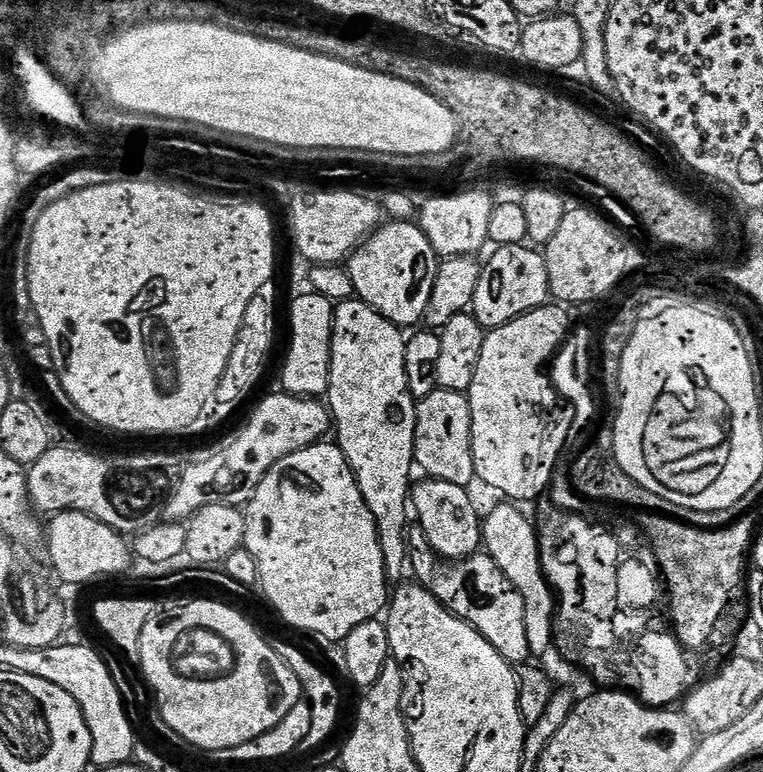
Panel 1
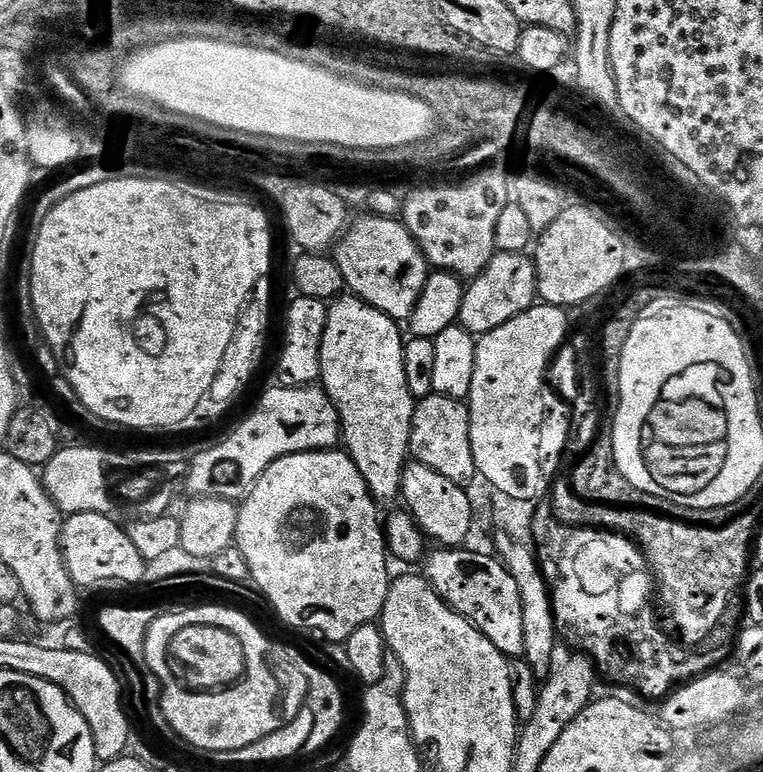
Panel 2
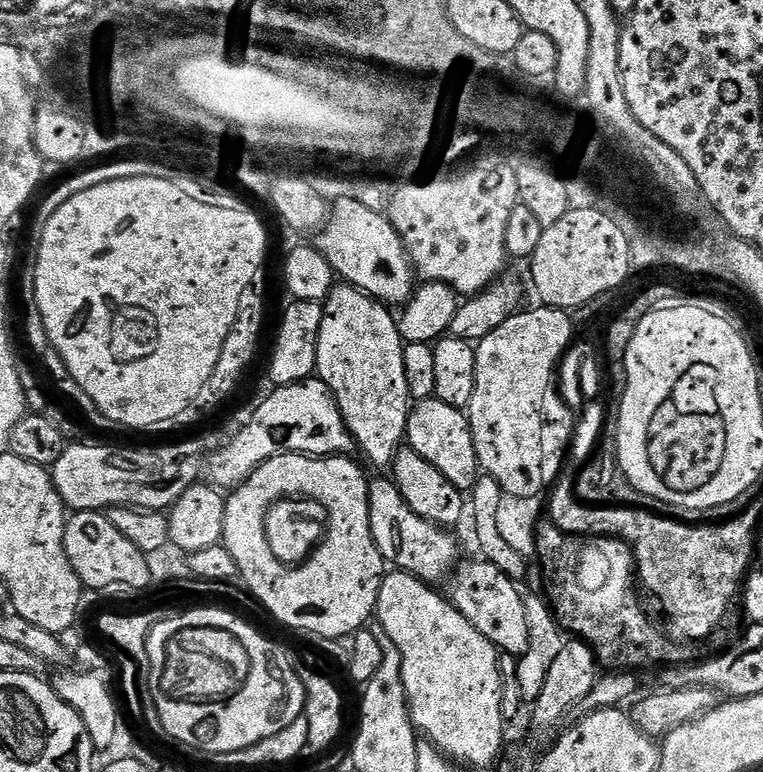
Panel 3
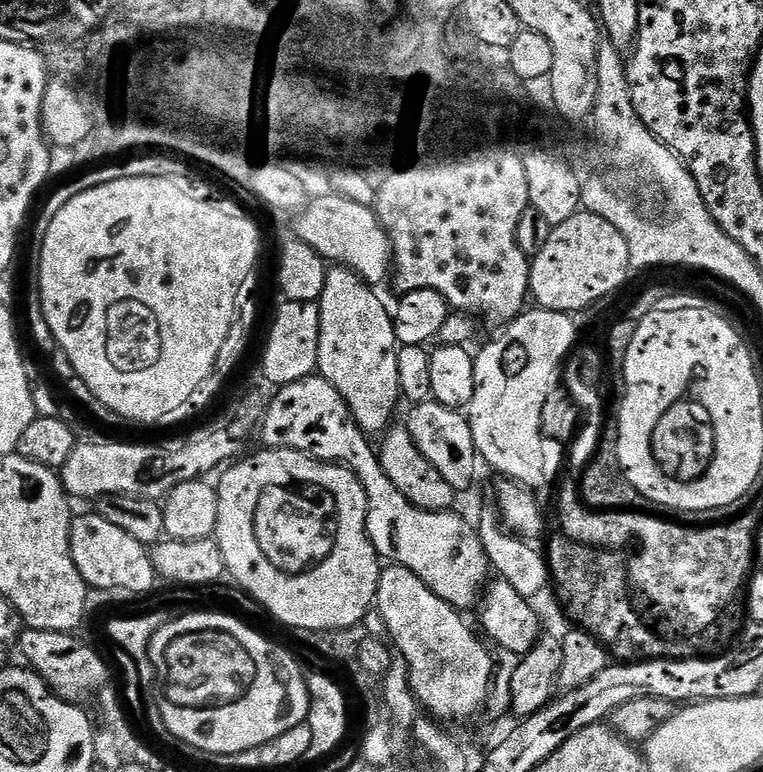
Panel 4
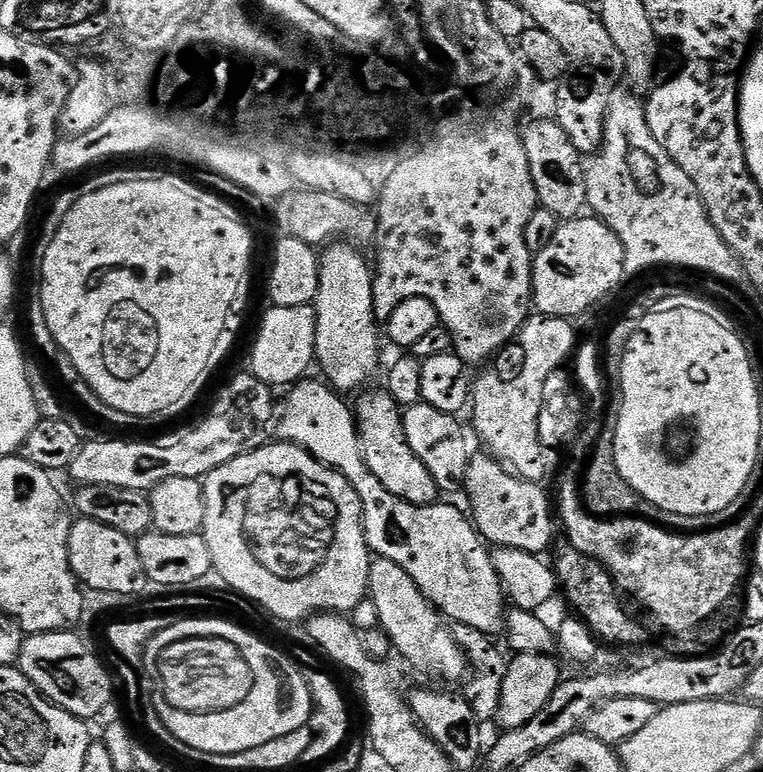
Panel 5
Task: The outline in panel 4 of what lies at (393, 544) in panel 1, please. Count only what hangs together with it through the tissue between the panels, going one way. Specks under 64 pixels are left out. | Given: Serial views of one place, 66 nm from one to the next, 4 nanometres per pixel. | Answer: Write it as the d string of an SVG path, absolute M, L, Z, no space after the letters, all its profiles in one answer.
M332 266L328 268L328 277L326 278L324 289L318 301L320 306L320 337L318 338L318 362L316 363L316 367L319 375L324 376L326 382L330 382L330 386L334 386L334 390L338 390L338 394L342 394L342 398L350 406L350 410L354 414L354 418L358 422L360 429L368 433L369 437L376 438L388 431L390 425L393 423L392 415L396 412L396 403L401 403L402 397L400 395L400 383L398 382L398 354L400 353L400 348L396 343L396 335L394 334L394 326L392 325L392 312L389 309L384 309L383 302L372 292L375 292L373 285L366 283L351 268L347 266Z

